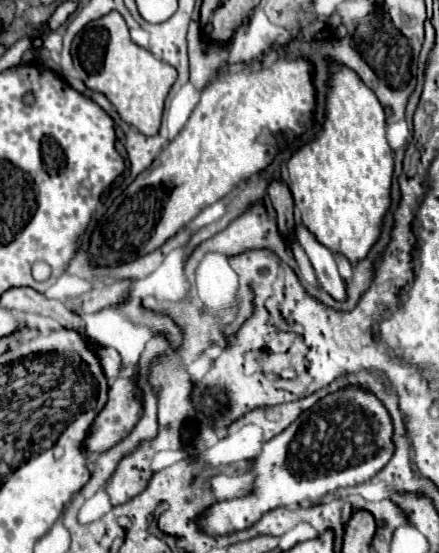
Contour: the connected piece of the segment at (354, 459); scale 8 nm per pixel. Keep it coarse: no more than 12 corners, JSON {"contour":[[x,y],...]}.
{"contour":[[328,394],[252,458],[254,490],[196,518],[210,536],[320,502],[392,458],[390,416]]}

